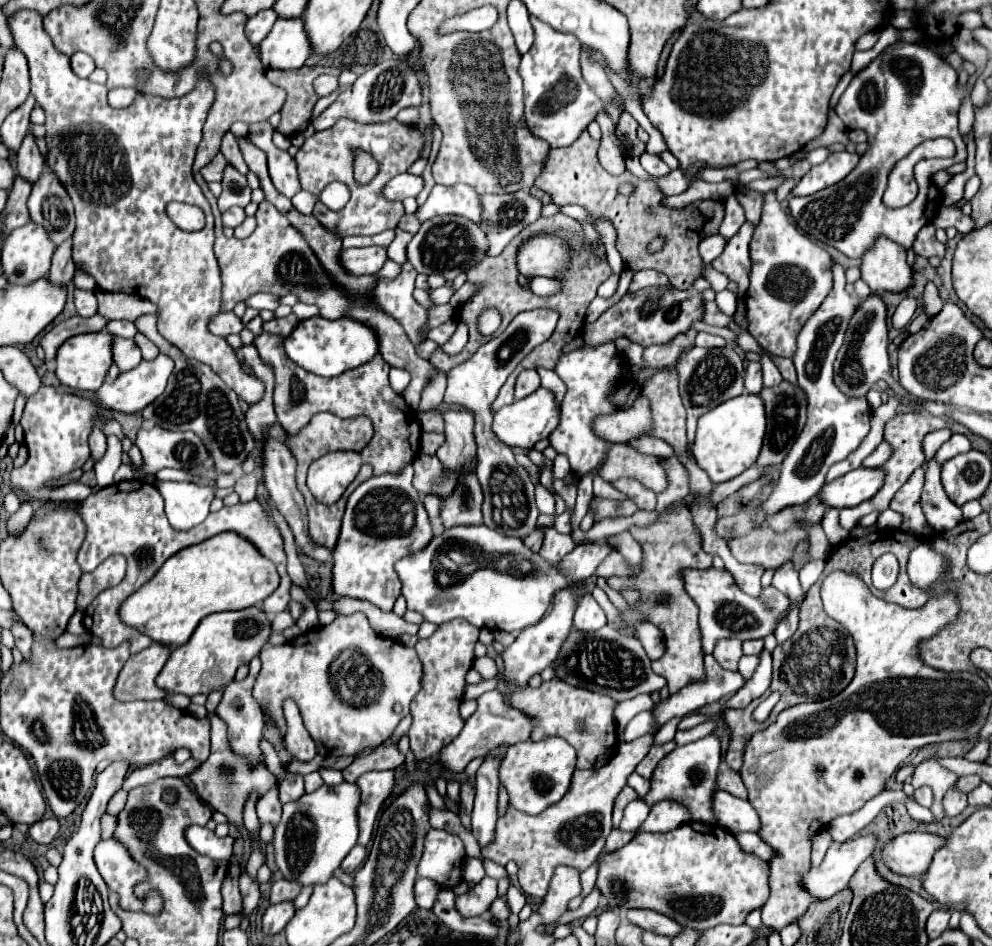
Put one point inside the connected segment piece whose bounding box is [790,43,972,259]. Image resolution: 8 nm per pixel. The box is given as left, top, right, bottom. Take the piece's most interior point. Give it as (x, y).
(921, 96)

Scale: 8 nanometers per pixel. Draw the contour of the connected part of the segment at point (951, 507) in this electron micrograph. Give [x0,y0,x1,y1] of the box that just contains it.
[920,459,962,531]

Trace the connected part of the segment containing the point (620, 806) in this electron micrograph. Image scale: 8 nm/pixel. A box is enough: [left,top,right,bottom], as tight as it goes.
[614,785,638,825]

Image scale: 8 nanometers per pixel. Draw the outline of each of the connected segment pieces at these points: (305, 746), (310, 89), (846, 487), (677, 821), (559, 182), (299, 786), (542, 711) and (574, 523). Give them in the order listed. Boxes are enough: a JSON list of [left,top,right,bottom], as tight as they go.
[[284,701,316,761],[266,65,340,137],[820,467,884,509],[636,799,692,833],[536,133,724,289],[278,773,304,803],[511,679,618,769],[571,471,596,534]]

